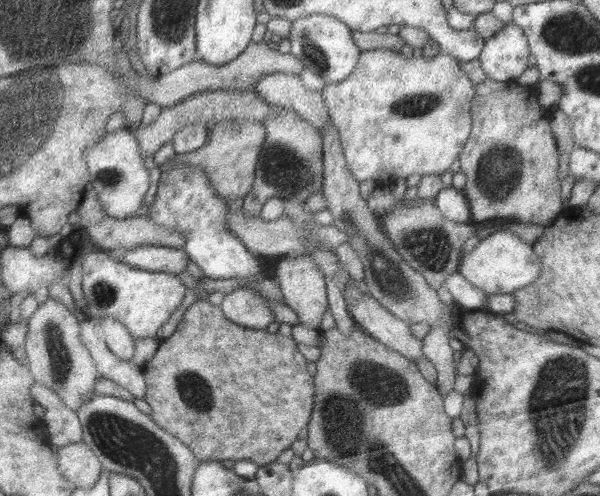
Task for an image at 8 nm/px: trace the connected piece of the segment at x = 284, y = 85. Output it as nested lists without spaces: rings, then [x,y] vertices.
[[[271,74],[267,78],[261,78],[255,90],[275,107],[295,109],[303,119],[316,125],[321,131],[329,122],[333,122],[323,91],[309,89],[303,75]]]

